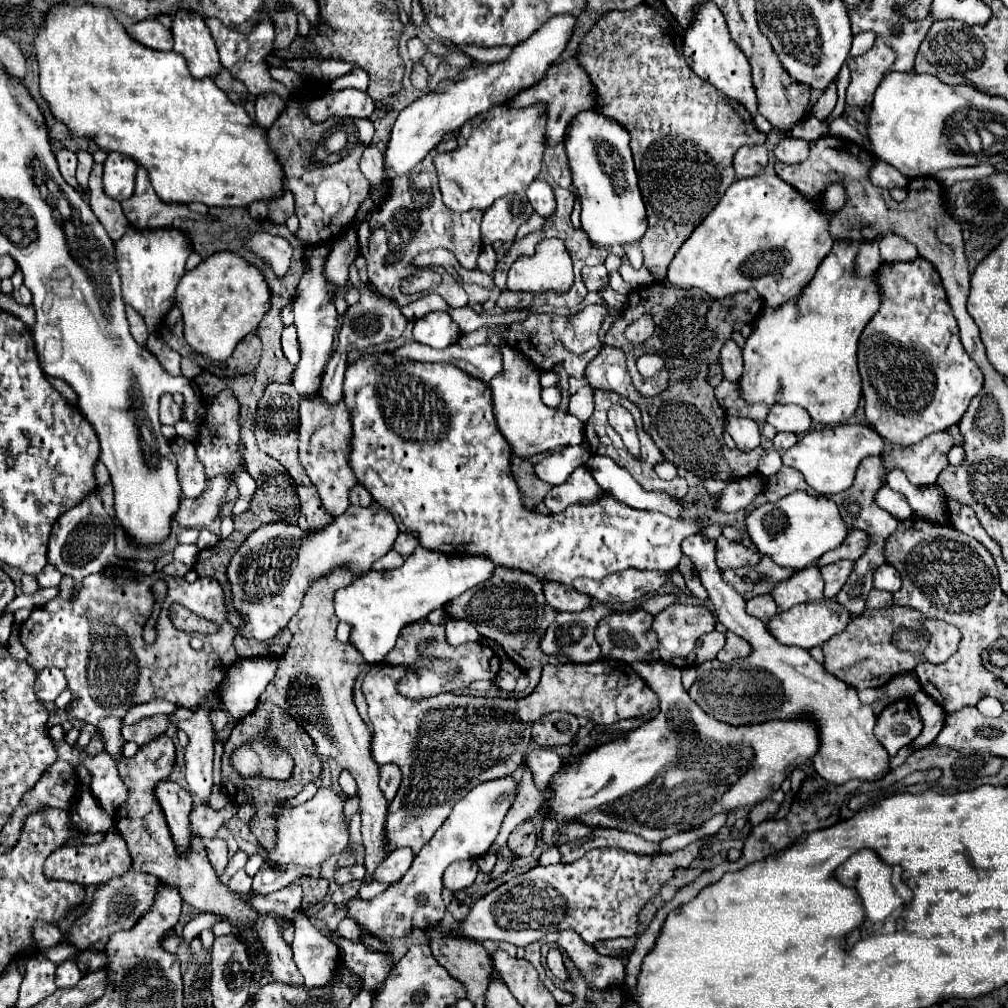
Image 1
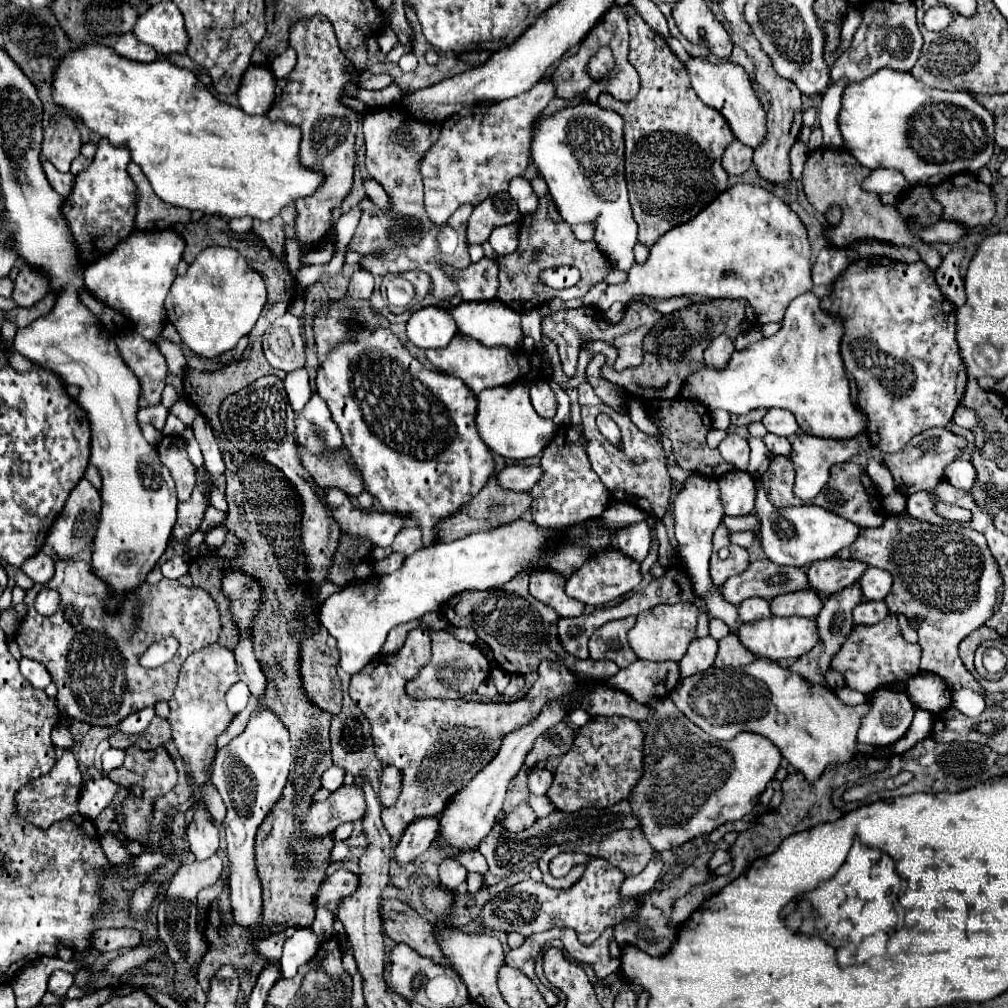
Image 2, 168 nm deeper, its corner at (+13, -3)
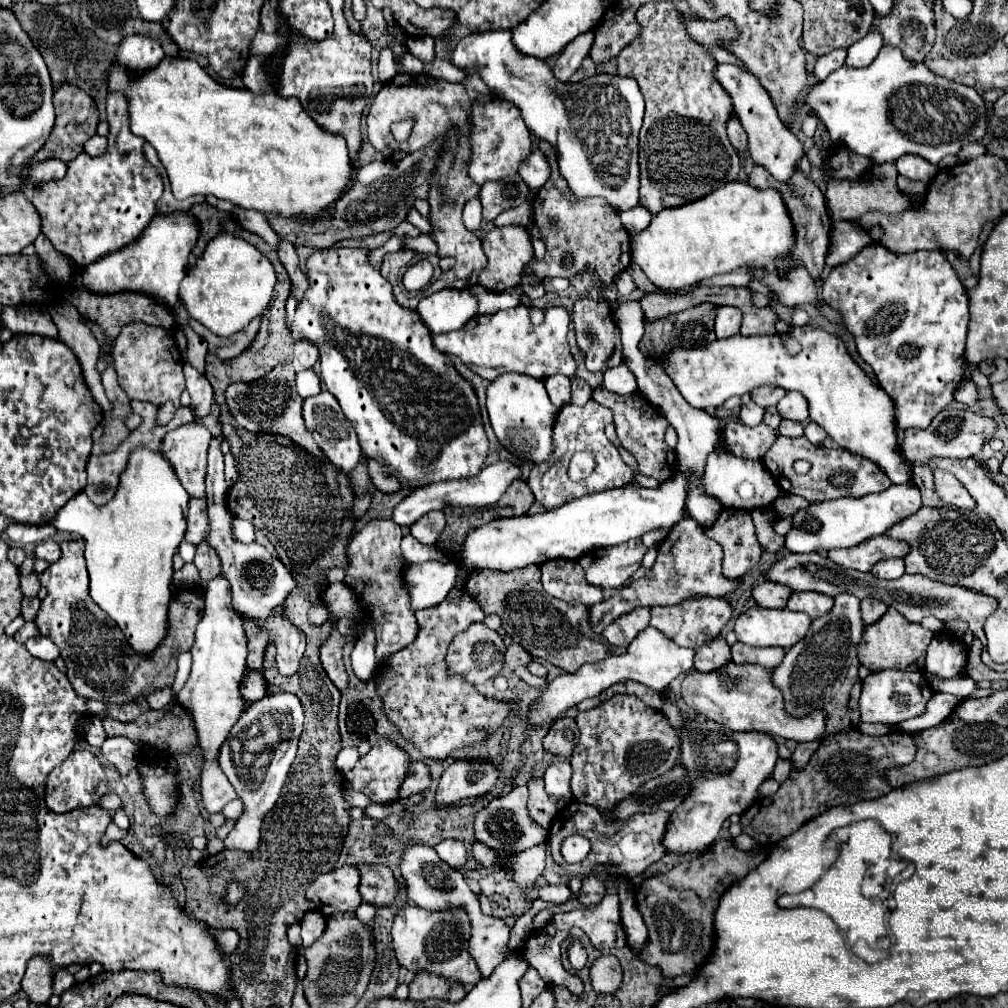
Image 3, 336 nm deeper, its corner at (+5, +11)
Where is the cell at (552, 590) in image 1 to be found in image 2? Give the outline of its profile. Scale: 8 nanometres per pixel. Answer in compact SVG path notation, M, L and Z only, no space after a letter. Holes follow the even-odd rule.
M552 570L530 574L530 594L534 598L554 608L558 616L580 616L584 612L584 604L568 598L564 592L564 584L566 580Z

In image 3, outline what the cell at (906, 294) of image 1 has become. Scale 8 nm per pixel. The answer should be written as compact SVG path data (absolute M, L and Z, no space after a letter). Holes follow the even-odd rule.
M880 244L866 246L860 254L856 254L846 264L840 264L840 266L832 268L830 276L822 284L822 298L824 298L826 304L830 304L832 308L836 308L836 310L842 312L844 324L846 324L848 332L854 336L860 356L872 366L872 370L876 372L876 378L878 378L880 386L892 398L892 402L896 406L898 428L900 430L906 430L906 428L928 428L928 424L932 422L932 418L952 402L952 398L954 398L952 394L958 388L958 384L964 380L964 368L966 368L964 346L966 346L966 328L968 328L968 294L966 294L966 288L962 286L962 282L958 280L954 268L946 260L946 256L942 252L936 252L936 250L920 250L920 252L912 252L912 254L894 254L894 252L886 250Z

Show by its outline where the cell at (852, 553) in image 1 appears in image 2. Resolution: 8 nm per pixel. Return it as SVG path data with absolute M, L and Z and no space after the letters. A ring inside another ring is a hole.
M896 514L888 516L880 528L862 528L856 542L840 550L836 558L860 560L868 566L888 570L894 578L892 592L898 592L898 584L904 584L900 592L926 592L926 618L930 618L930 628L942 628L942 656L936 650L926 652L926 658L920 662L920 672L940 676L952 692L970 688L984 698L988 696L958 656L960 642L990 620L996 610L998 592L1002 592L998 564L982 534L960 524L936 526L910 518L910 514Z

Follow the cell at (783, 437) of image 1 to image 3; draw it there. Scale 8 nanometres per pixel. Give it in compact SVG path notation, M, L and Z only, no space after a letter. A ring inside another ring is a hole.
M782 420L782 422L780 422L780 428L778 428L778 432L780 432L782 436L798 438L798 436L802 436L802 434L804 434L804 426L802 426L800 422L792 422L792 420Z

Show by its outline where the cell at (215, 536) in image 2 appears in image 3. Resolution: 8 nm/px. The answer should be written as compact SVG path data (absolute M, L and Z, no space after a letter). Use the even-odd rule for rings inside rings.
M234 518L232 524L234 524L234 532L240 542L254 542L254 526L250 522Z

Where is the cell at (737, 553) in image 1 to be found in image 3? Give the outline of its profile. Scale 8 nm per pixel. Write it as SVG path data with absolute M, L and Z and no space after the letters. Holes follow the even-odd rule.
M724 508L718 520L710 528L704 528L704 534L722 546L722 570L726 578L744 576L752 566L758 564L762 556L762 548L748 510Z

